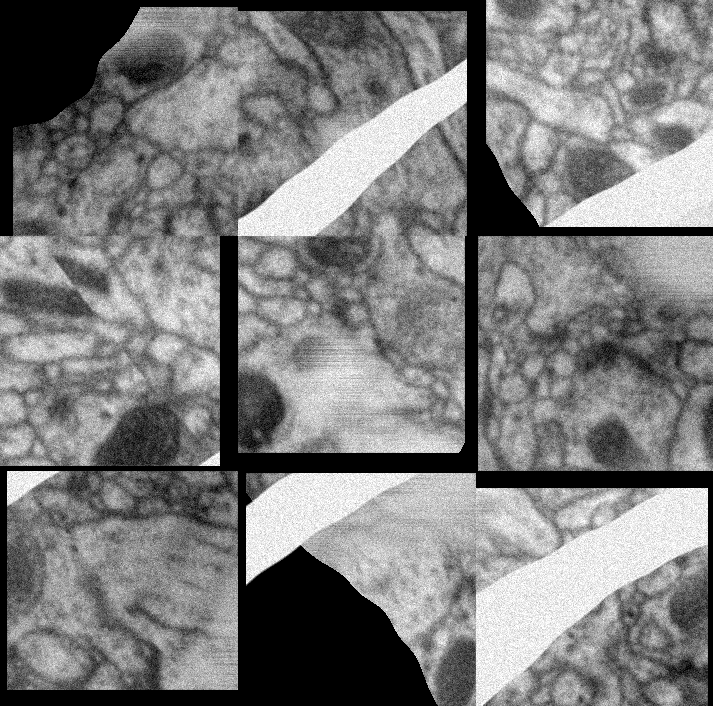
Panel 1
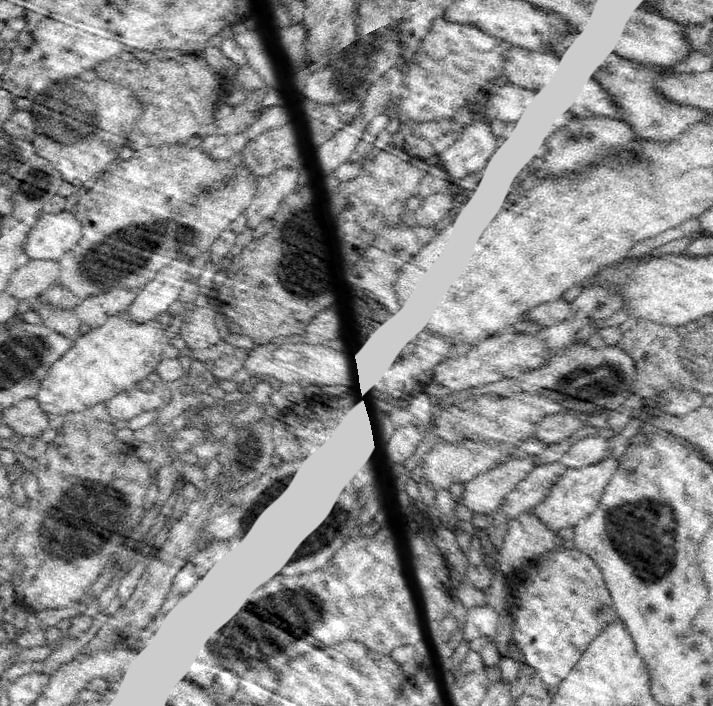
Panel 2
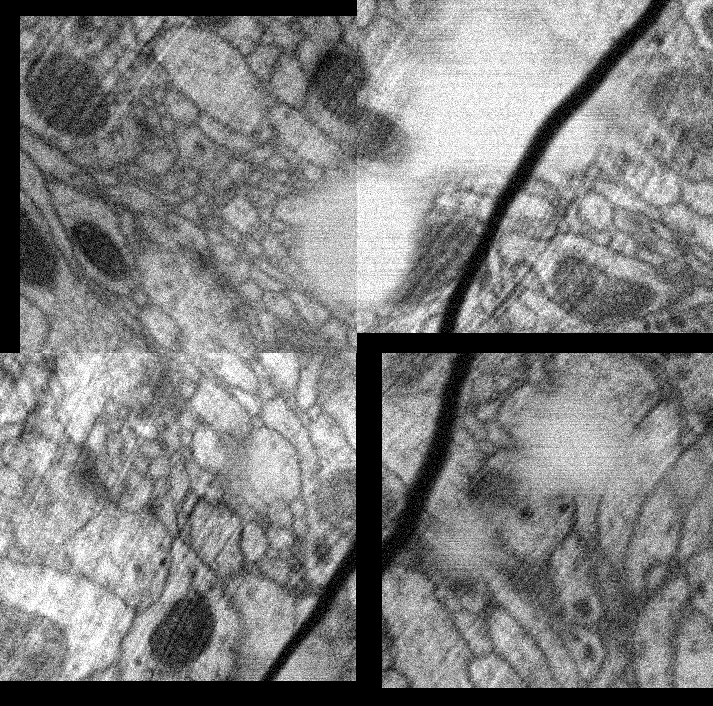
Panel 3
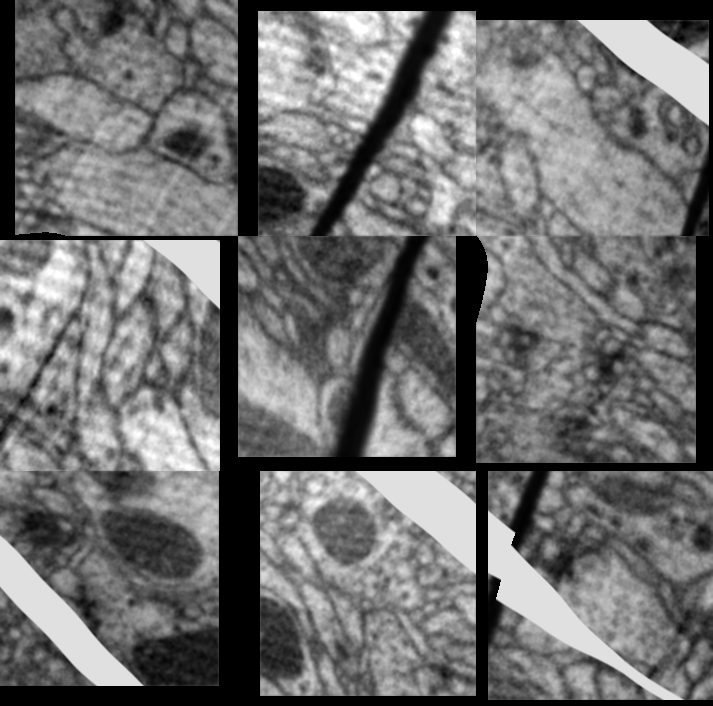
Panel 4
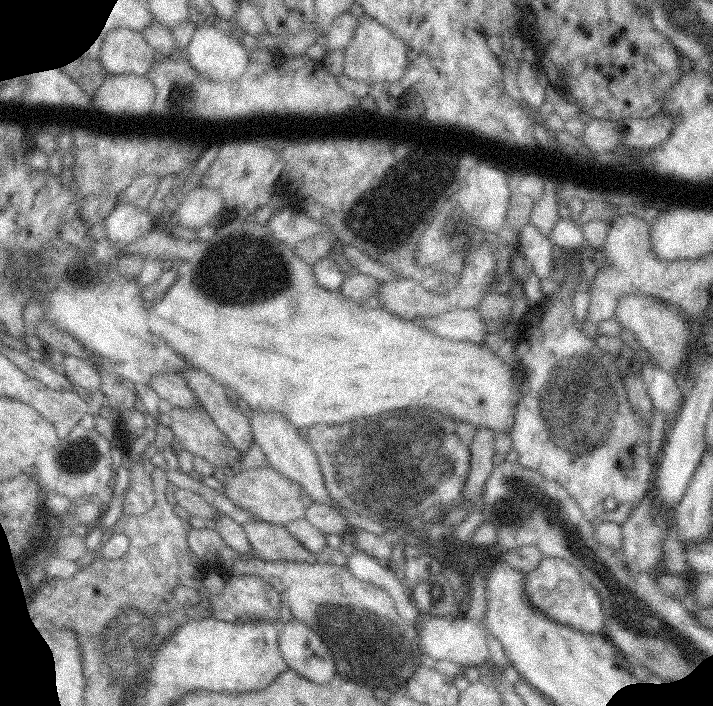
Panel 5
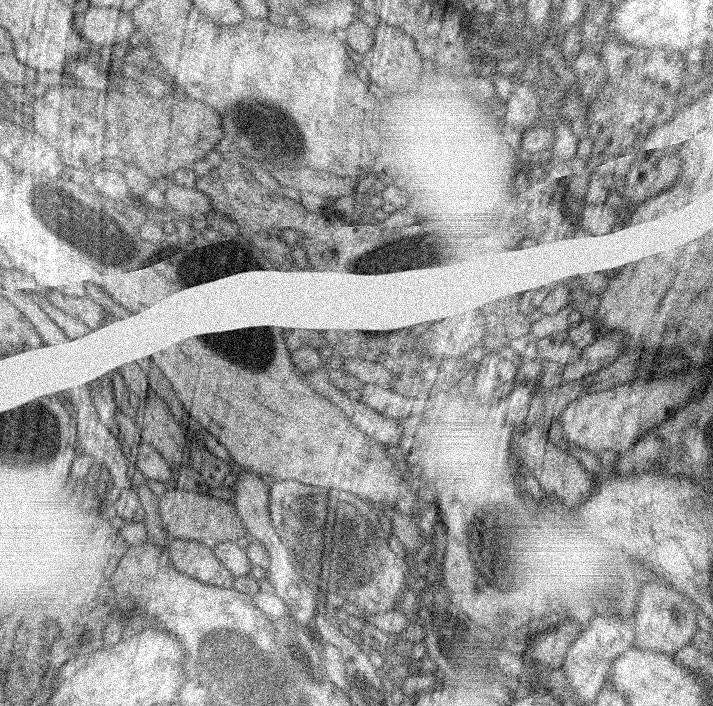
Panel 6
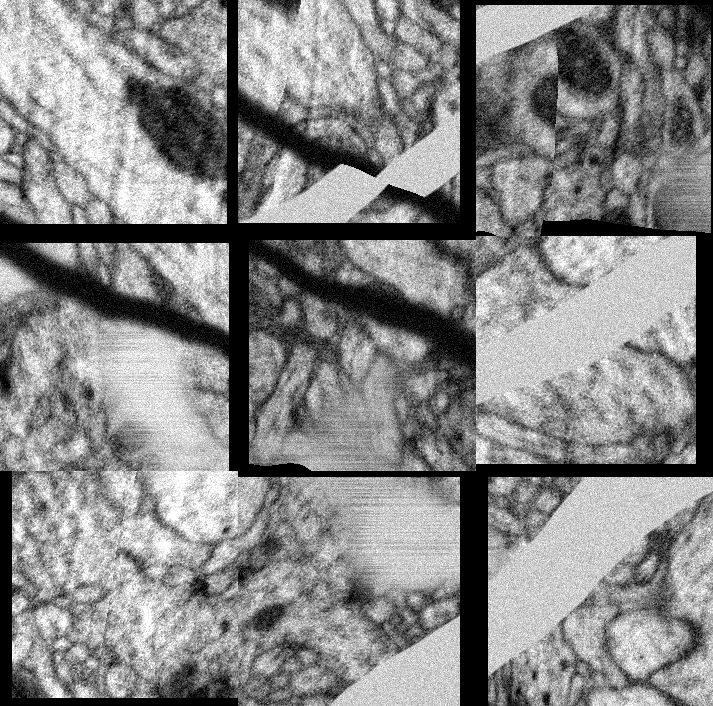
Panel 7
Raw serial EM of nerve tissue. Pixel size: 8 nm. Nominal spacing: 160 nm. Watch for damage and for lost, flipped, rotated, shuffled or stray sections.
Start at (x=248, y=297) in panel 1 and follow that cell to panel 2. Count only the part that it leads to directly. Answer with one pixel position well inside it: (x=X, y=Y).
(x=528, y=494)

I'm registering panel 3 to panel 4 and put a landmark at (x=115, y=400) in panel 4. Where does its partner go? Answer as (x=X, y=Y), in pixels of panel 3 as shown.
(x=621, y=609)

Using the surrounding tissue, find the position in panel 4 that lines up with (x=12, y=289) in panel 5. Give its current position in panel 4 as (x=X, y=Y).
(x=348, y=603)

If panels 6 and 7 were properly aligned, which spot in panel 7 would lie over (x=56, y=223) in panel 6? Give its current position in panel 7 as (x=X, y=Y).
(x=164, y=137)

